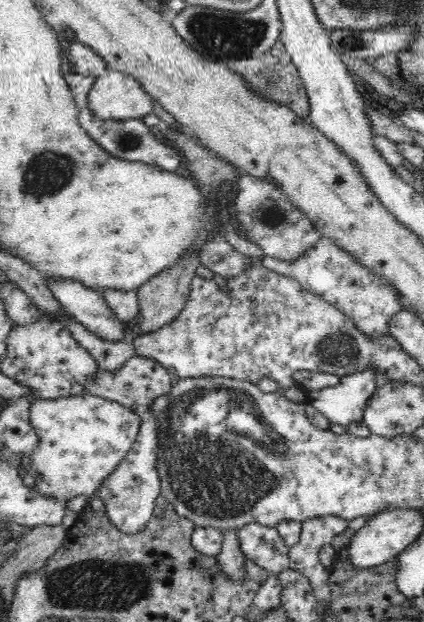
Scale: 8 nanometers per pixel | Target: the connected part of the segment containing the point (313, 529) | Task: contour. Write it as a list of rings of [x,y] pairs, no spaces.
[[[326,515],[310,517],[301,522],[299,541],[289,548],[289,568],[297,570],[308,578],[317,602],[322,606],[330,604],[329,571],[320,562],[320,550],[324,544],[347,529],[345,518]]]

